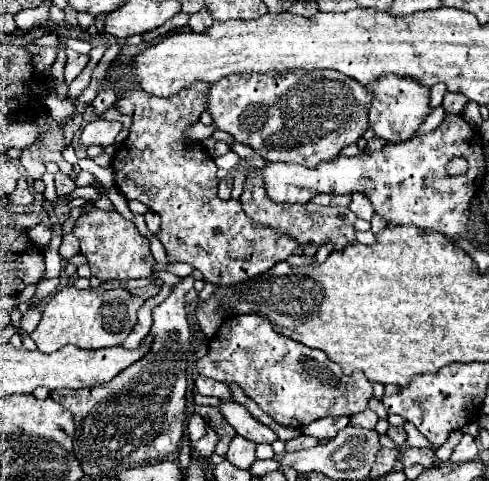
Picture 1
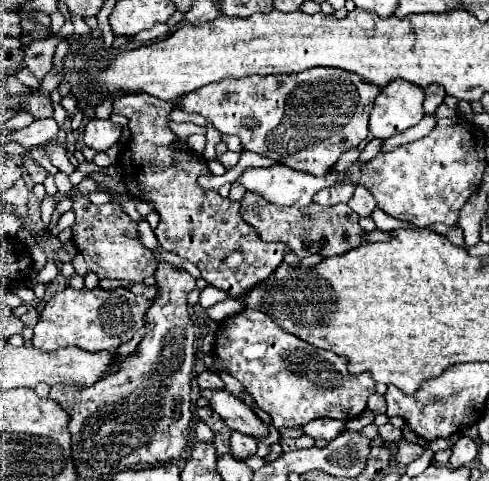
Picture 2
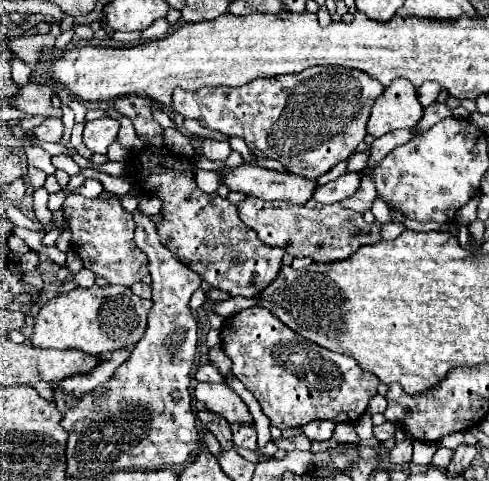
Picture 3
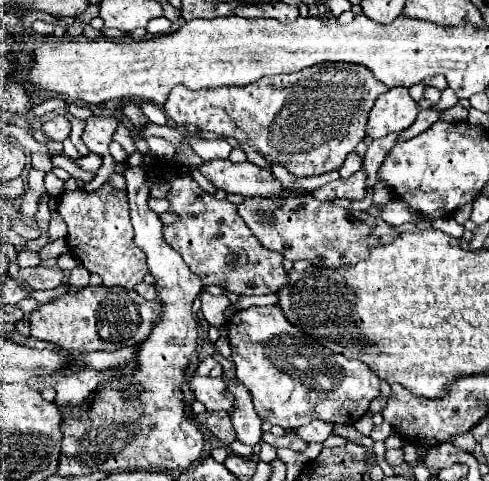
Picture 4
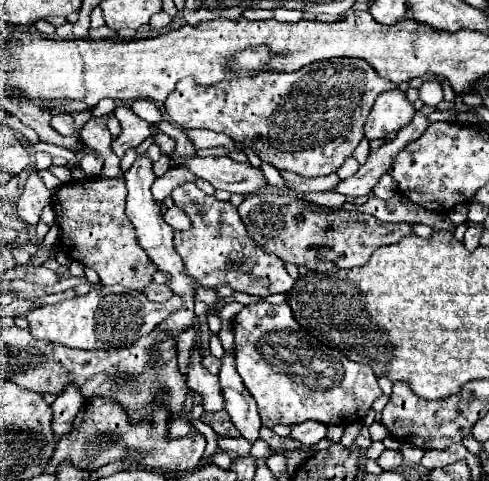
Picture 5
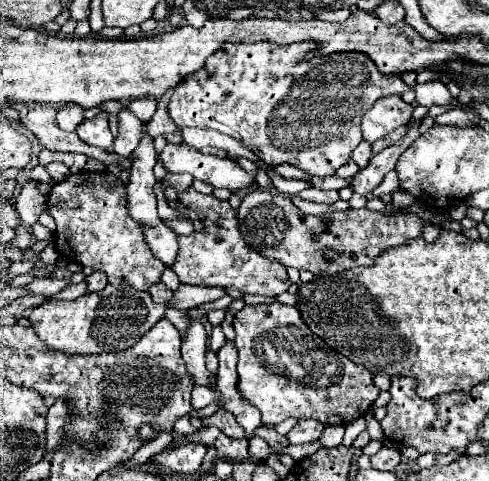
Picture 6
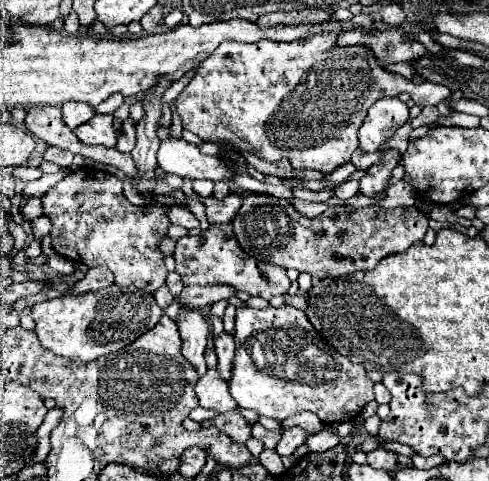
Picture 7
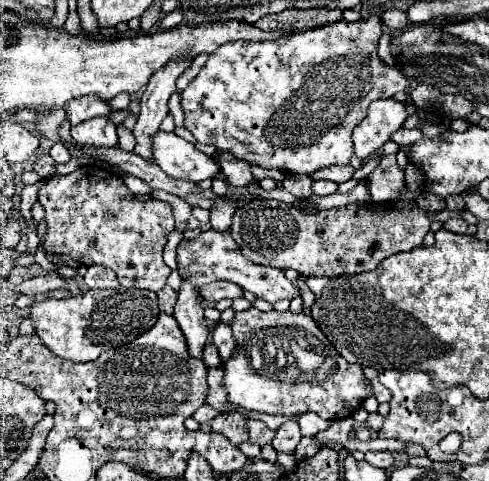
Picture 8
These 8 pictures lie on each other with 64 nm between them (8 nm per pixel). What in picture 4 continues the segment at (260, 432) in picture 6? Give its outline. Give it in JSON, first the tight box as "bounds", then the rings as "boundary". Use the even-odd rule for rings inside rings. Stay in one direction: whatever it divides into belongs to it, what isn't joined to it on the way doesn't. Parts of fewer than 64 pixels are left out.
{"bounds":[262,434,308,452],"boundary":[[[264,434],[262,440],[266,440],[268,444],[272,444],[274,448],[290,448],[294,452],[304,452],[308,448],[308,442],[304,442],[298,434],[286,434],[286,436],[280,436],[276,438],[274,434]]]}

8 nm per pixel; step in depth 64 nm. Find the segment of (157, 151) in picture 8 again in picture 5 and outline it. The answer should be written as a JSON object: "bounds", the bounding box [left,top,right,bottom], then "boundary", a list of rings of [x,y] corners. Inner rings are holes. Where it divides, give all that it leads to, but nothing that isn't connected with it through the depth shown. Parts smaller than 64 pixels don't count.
{"bounds":[178,158,268,194],"boundary":[[[178,158],[180,166],[190,168],[198,178],[208,180],[218,190],[228,190],[236,194],[256,194],[268,186],[260,168],[248,162],[234,162],[232,158]]]}

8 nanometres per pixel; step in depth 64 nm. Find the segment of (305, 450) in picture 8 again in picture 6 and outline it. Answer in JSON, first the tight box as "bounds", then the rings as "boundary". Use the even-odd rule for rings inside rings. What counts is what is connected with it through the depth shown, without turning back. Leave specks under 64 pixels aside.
{"bounds":[319,425,345,448],"boundary":[[[328,425],[323,431],[319,441],[324,448],[333,448],[342,443],[345,427],[342,425]]]}

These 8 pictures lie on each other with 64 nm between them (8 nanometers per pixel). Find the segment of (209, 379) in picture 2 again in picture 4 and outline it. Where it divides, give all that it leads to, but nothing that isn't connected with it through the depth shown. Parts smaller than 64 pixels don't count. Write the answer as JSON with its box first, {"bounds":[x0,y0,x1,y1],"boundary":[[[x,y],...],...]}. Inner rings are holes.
{"bounds":[196,356,222,378],"boundary":[[[210,356],[200,366],[196,368],[196,376],[212,376],[212,378],[222,378],[222,366]]]}

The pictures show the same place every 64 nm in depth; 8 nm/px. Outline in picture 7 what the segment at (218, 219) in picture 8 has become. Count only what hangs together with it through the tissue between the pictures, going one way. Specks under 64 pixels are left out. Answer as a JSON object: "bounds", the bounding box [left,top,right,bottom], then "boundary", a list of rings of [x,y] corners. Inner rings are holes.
{"bounds":[200,194,242,224],"boundary":[[[230,194],[226,196],[224,200],[218,200],[214,196],[208,196],[208,198],[200,198],[206,206],[206,216],[208,216],[208,222],[216,222],[216,224],[226,224],[234,218],[234,214],[240,210],[240,204],[242,204],[242,198],[238,194]]]}

